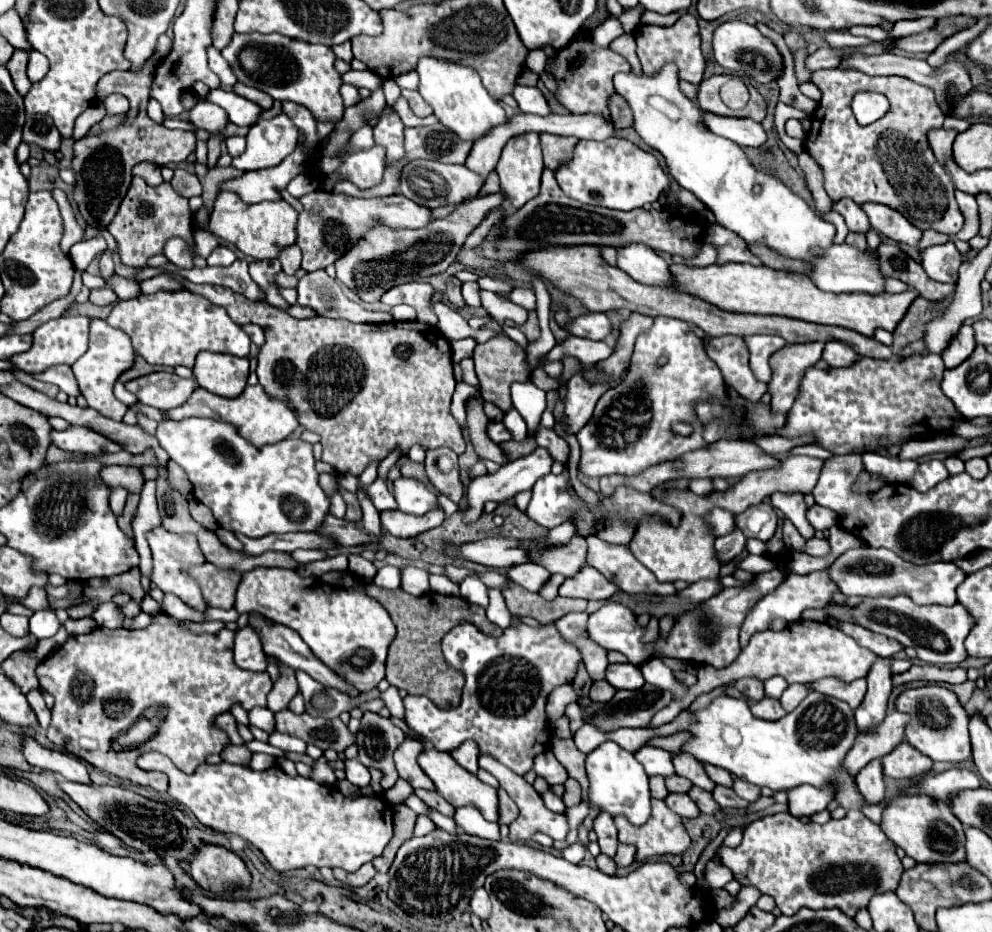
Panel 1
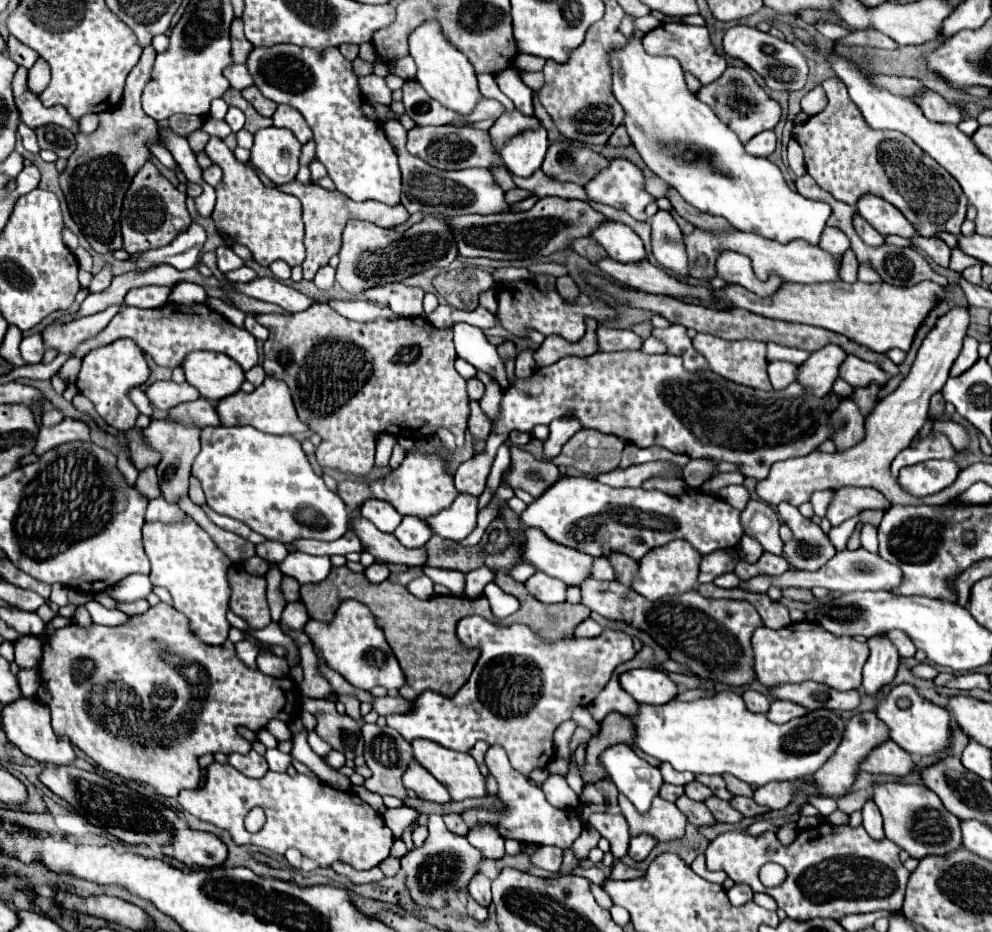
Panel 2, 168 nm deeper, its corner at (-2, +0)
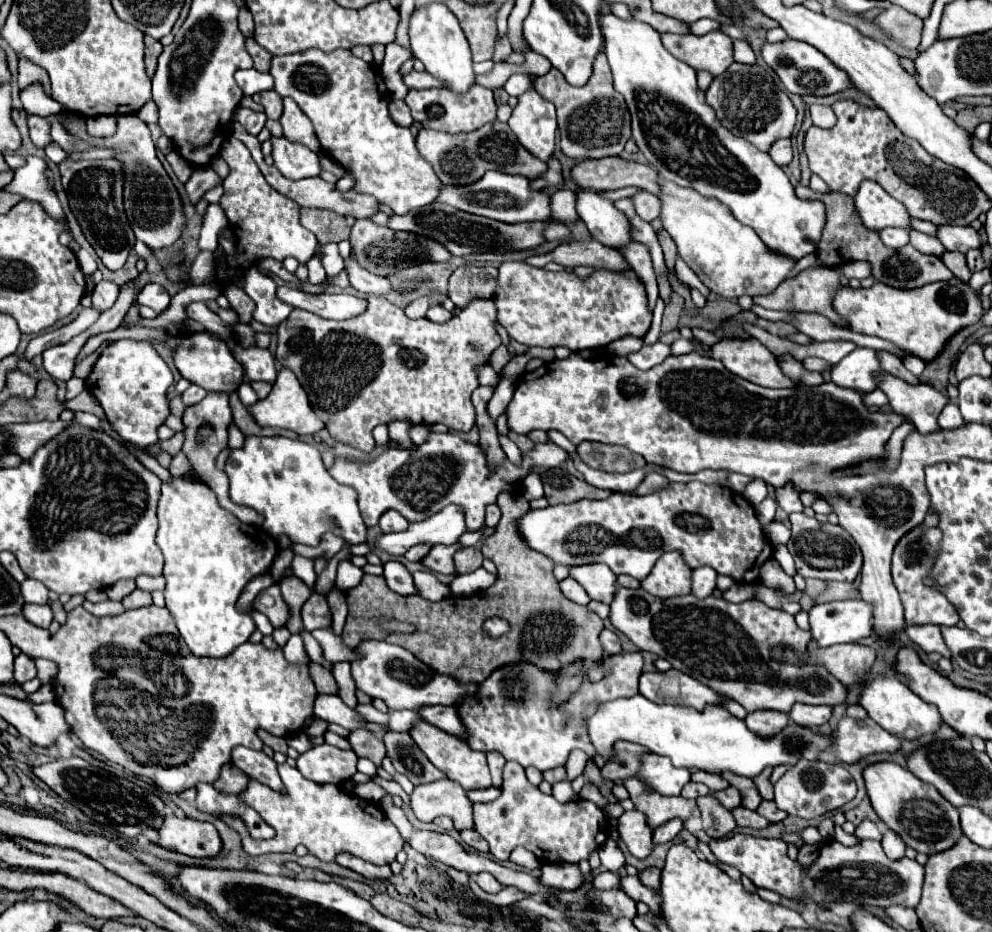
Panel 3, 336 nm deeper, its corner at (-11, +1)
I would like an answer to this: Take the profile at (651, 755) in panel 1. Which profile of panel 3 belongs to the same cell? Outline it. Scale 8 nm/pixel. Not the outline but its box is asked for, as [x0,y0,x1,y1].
[691,771,729,791]

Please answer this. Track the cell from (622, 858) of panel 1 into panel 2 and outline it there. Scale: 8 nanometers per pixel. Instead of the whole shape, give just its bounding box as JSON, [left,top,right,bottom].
[628,834,656,860]

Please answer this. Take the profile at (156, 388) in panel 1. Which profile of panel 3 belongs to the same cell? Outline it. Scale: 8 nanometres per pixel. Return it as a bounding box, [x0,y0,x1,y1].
[181,385,207,407]

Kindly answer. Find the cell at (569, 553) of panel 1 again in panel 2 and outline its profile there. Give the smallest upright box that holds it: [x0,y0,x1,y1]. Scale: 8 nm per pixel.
[592,558,616,580]

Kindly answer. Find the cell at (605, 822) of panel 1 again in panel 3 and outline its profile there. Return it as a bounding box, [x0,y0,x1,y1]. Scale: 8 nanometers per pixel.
[617,811,653,859]

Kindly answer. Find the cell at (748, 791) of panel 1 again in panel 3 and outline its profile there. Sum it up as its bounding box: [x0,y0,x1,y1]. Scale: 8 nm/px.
[775,761,855,819]

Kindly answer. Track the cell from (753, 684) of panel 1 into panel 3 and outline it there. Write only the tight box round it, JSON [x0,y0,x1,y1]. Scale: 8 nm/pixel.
[745,709,789,737]

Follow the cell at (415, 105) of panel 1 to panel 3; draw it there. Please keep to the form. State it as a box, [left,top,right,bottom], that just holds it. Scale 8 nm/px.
[405,85,497,133]

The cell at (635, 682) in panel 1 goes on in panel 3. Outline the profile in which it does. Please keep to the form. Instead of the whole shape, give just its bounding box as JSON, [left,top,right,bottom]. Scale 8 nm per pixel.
[639,671,723,709]

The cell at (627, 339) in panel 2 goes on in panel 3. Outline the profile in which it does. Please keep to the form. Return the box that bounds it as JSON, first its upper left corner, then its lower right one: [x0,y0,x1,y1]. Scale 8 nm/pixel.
[627,341,671,369]

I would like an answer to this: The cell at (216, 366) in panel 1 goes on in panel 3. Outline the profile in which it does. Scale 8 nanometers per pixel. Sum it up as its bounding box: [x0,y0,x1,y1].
[173,333,243,395]

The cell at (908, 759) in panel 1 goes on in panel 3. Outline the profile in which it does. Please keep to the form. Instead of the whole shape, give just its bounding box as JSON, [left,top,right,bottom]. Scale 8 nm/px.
[831,717,901,763]

